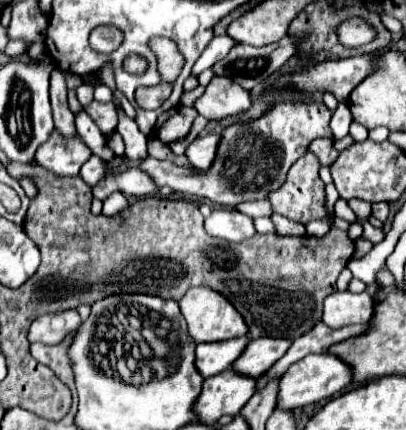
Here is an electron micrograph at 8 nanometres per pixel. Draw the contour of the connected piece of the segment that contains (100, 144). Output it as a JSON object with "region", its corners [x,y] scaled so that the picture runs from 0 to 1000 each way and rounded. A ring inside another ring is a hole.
{"region":[[[207,258],[187,272],[187,300],[192,300],[197,323],[227,347],[232,360],[251,365],[256,374],[271,374],[281,365],[281,356],[261,337],[261,319],[251,319],[251,305],[236,295],[236,286]]]}

